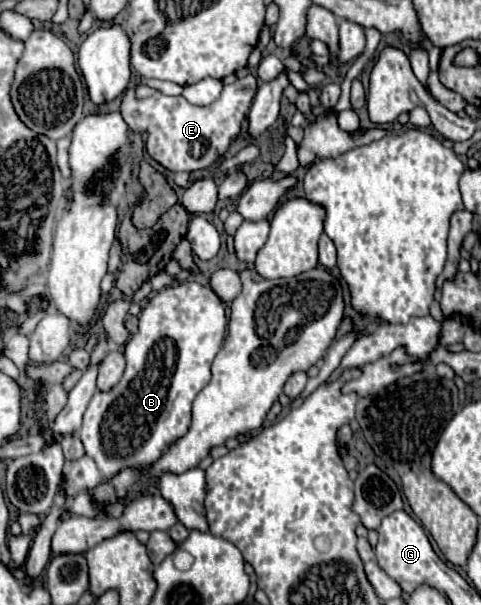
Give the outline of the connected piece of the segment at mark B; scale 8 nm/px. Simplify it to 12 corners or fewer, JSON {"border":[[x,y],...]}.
{"border":[[174,284],[140,312],[126,372],[78,436],[106,480],[190,426],[226,308]]}

